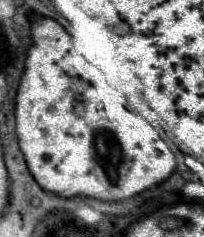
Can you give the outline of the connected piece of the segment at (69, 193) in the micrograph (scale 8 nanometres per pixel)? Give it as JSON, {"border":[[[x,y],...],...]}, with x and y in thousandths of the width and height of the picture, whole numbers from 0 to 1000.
{"border":[[[235,72],[157,80],[167,198],[147,198],[137,215],[127,300],[98,333],[78,401],[78,570],[127,696],[147,705],[147,730],[216,806],[245,806],[255,823],[304,823],[314,840],[441,831],[549,857],[549,848],[618,848],[696,806],[755,797],[843,738],[863,705],[853,646],[706,494],[627,468],[549,401],[461,367],[451,308],[382,316],[412,342],[343,333],[353,316],[333,321],[309,278],[328,274],[314,241],[353,224],[363,194],[353,160],[265,80]]]}

